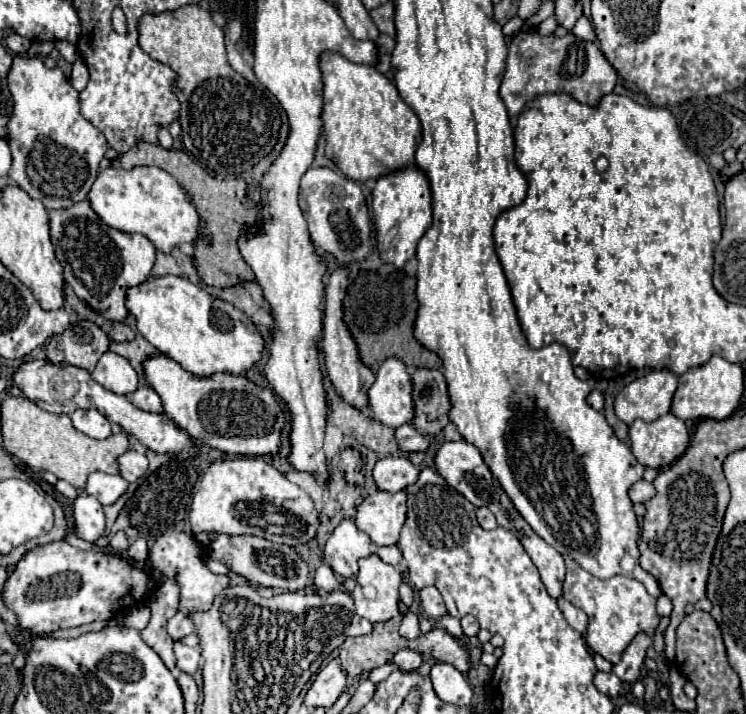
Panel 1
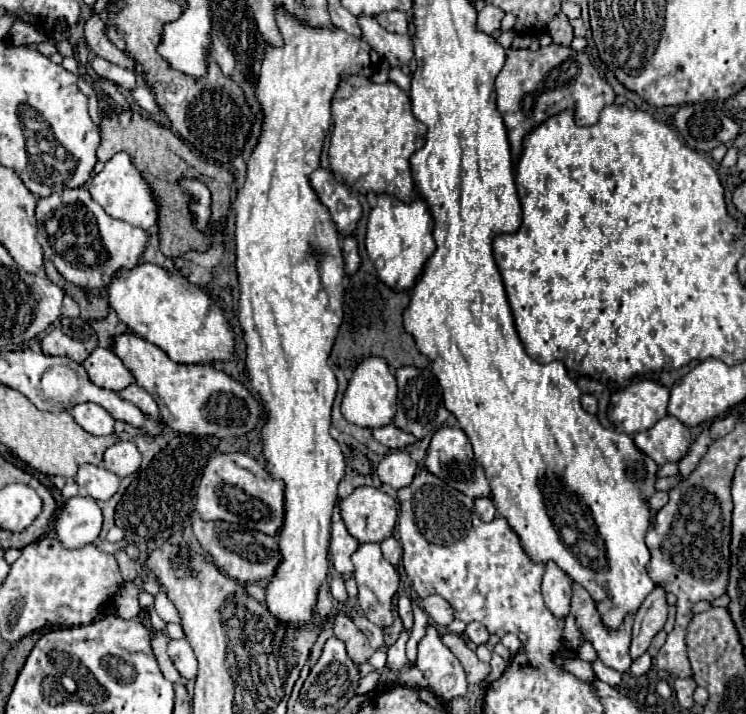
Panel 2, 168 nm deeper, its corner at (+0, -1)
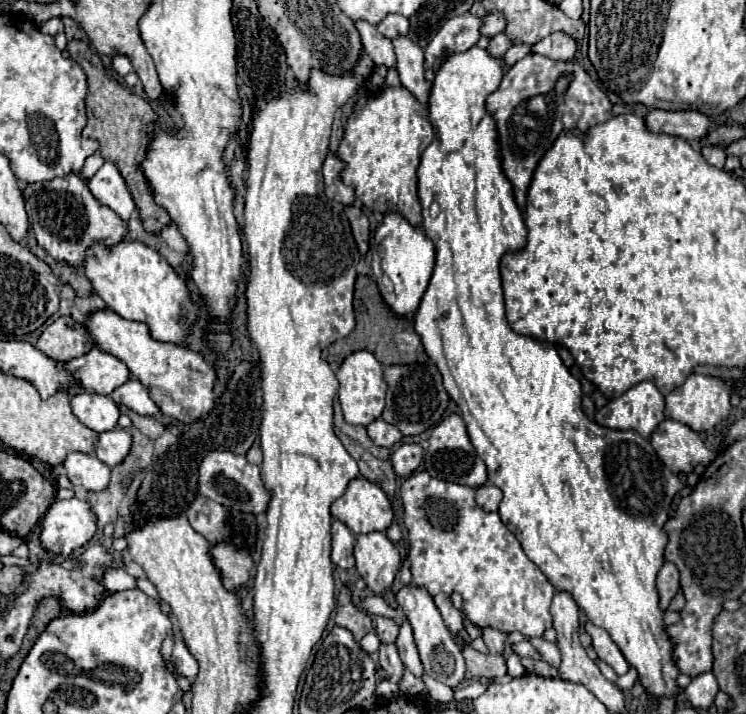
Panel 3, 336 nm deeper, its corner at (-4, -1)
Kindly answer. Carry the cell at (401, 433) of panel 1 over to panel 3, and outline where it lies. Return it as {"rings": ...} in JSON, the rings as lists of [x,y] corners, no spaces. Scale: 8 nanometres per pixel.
{"rings":[[[383,418],[373,420],[373,422],[367,426],[367,434],[369,434],[369,432],[371,432],[369,438],[373,440],[373,444],[375,444],[375,446],[385,446],[385,448],[391,448],[393,444],[397,444],[397,442],[403,438],[403,434],[401,434],[395,426],[383,422]]]}

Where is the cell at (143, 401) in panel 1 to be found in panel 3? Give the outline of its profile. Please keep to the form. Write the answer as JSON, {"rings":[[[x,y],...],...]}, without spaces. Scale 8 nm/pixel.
{"rings":[[[131,378],[125,384],[121,384],[119,388],[115,388],[111,392],[111,398],[117,404],[123,404],[129,410],[133,410],[137,414],[143,414],[143,416],[159,416],[161,414],[157,404],[149,398],[147,388],[139,380],[135,380],[135,378]]]}

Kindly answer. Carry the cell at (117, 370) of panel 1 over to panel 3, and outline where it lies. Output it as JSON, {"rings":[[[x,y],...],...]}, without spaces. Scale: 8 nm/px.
{"rings":[[[91,348],[91,352],[85,356],[65,362],[65,370],[75,378],[79,386],[83,386],[83,390],[105,396],[129,378],[127,366],[119,358],[99,348]]]}

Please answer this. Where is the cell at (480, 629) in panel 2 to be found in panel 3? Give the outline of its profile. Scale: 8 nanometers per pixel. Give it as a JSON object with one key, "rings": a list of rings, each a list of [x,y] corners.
{"rings":[[[485,628],[483,630],[483,640],[485,640],[491,654],[503,654],[503,650],[505,650],[505,634],[501,630]]]}

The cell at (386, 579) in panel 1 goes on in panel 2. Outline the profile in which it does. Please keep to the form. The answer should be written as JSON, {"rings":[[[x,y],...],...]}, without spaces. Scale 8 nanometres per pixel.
{"rings":[[[361,544],[359,550],[353,554],[353,564],[355,564],[355,580],[359,586],[359,596],[357,602],[361,606],[361,612],[377,626],[385,628],[393,624],[393,608],[391,600],[399,588],[399,574],[397,570],[383,558],[379,544]]]}

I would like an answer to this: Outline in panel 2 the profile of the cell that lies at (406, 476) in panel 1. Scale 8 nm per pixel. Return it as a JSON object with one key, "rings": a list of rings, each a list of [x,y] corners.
{"rings":[[[397,450],[397,452],[387,454],[377,466],[379,480],[383,484],[391,486],[393,490],[409,486],[415,472],[417,472],[417,464],[405,450]]]}

